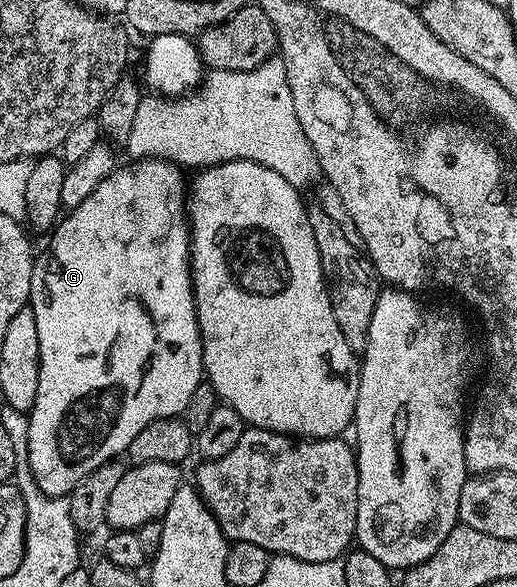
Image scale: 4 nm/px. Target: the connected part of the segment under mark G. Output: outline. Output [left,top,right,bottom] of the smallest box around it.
[27,161,205,496]

